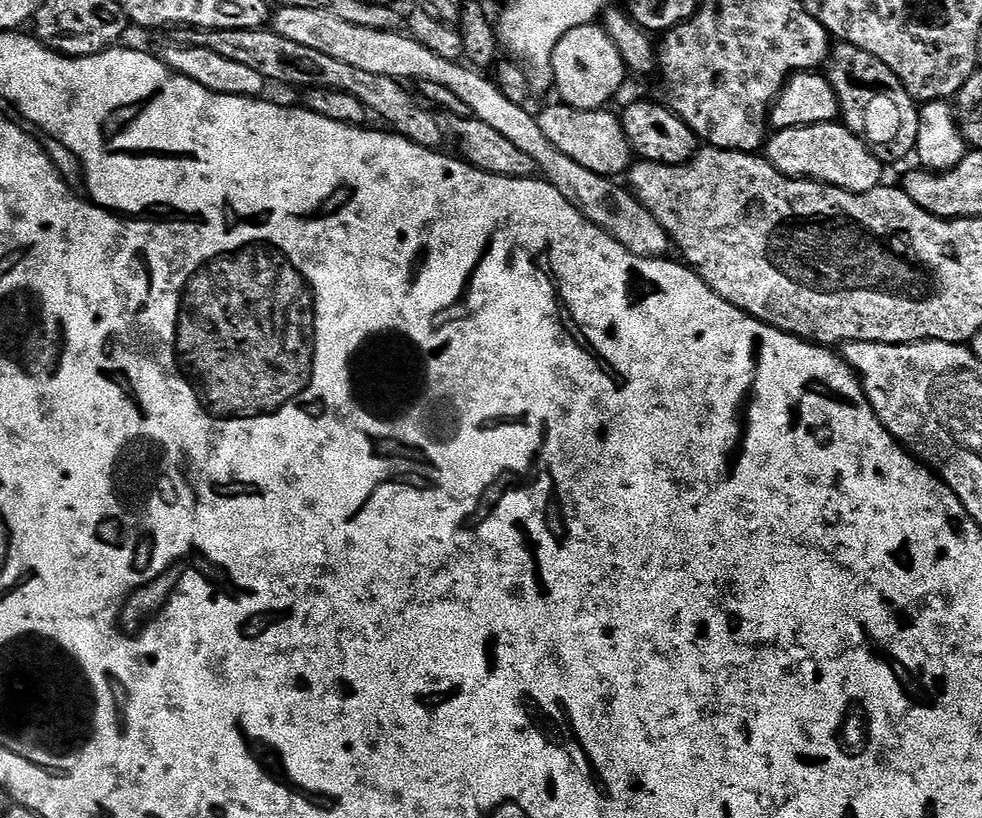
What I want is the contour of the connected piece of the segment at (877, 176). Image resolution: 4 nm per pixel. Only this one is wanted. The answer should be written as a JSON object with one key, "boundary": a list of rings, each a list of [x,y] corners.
{"boundary":[[[843,123],[811,124],[801,128],[781,128],[775,133],[776,137],[769,139],[766,144],[766,159],[782,174],[798,176],[810,180],[820,180],[830,186],[838,186],[847,192],[869,192],[881,187],[885,165],[875,156],[871,147],[860,137],[854,135]]]}

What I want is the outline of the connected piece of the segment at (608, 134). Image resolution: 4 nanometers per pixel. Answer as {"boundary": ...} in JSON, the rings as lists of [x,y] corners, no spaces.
{"boundary":[[[555,102],[549,108],[538,112],[538,119],[542,126],[542,134],[566,154],[566,158],[574,158],[578,166],[586,166],[586,170],[594,170],[594,174],[602,174],[609,178],[620,178],[627,173],[634,163],[632,147],[624,133],[624,122],[612,110],[578,110],[569,104]]]}

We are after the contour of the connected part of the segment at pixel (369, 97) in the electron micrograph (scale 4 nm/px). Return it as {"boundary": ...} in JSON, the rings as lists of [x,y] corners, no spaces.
{"boundary":[[[180,26],[175,32],[177,45],[214,50],[214,54],[222,54],[222,58],[231,58],[233,62],[262,74],[265,82],[272,83],[273,80],[276,84],[293,84],[294,87],[300,88],[299,90],[329,88],[342,90],[342,94],[354,94],[358,102],[368,107],[369,113],[376,115],[377,112],[389,124],[385,125],[393,133],[405,136],[423,148],[440,150],[445,147],[444,128],[435,116],[437,113],[421,103],[415,95],[412,97],[401,81],[386,78],[386,74],[370,74],[367,70],[358,70],[338,58],[330,58],[330,54],[322,54],[322,50],[313,50],[310,46],[302,46],[290,38],[282,38],[282,34],[268,26],[250,30],[210,30]]]}

